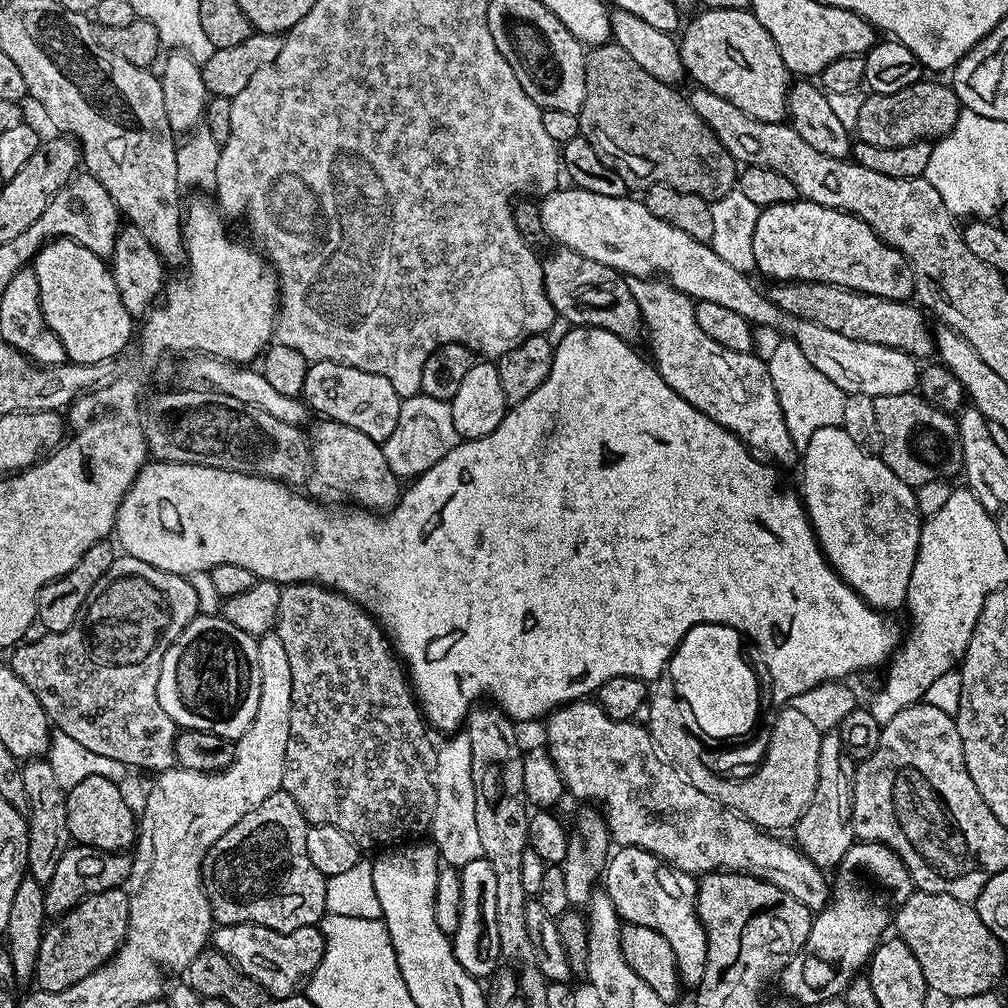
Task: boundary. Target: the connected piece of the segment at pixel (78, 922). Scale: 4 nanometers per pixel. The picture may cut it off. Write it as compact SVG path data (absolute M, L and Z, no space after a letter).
M124 888L102 890L98 894L79 900L69 912L53 919L44 929L42 946L38 946L38 962L34 984L41 992L61 992L86 978L86 974L94 974L109 958L115 954L124 943L128 932L128 894Z

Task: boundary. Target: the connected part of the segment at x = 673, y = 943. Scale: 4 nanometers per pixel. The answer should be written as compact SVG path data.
M627 846L617 847L609 855L602 873L602 888L608 892L621 921L638 926L650 926L650 930L658 930L658 934L662 934L662 938L670 942L670 950L674 950L681 985L688 987L689 984L689 989L692 990L699 988L702 974L706 974L706 950L708 949L706 930L696 913L696 885L697 881L689 873L670 866L666 861L659 860L646 850Z

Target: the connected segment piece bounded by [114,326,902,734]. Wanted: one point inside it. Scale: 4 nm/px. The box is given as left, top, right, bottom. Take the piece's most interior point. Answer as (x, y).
(605, 517)

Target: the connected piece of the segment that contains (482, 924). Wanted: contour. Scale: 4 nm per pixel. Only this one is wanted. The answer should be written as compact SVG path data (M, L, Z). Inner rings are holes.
M485 859L470 862L459 869L461 882L461 906L458 928L450 936L452 949L458 962L471 976L488 978L497 970L500 956L498 942L498 918L494 914L494 901L498 890L498 882L494 878L494 870Z

